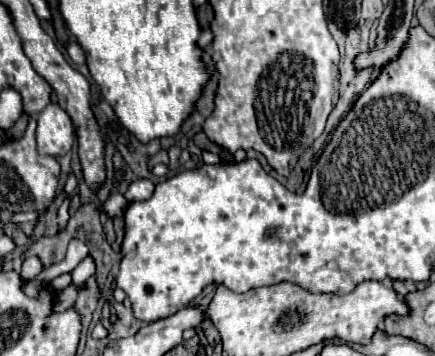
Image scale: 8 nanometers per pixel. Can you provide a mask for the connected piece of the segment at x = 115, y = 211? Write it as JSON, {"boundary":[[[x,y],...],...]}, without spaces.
{"boundary":[[[110,193],[110,195],[106,197],[106,201],[102,201],[102,203],[98,203],[98,205],[100,205],[98,211],[108,213],[108,217],[122,217],[128,201],[126,201],[120,193]]]}

